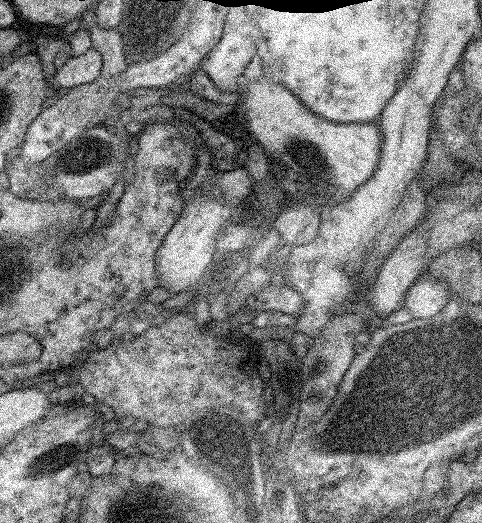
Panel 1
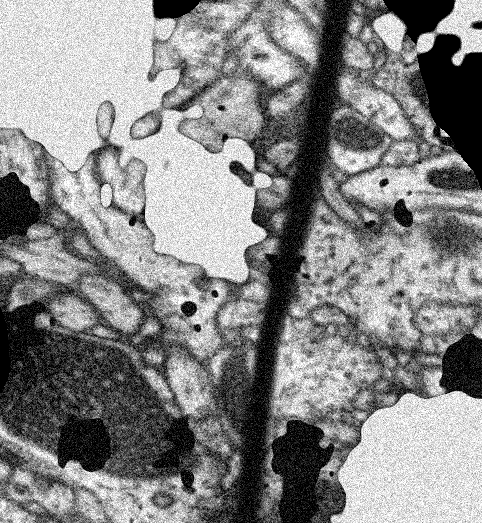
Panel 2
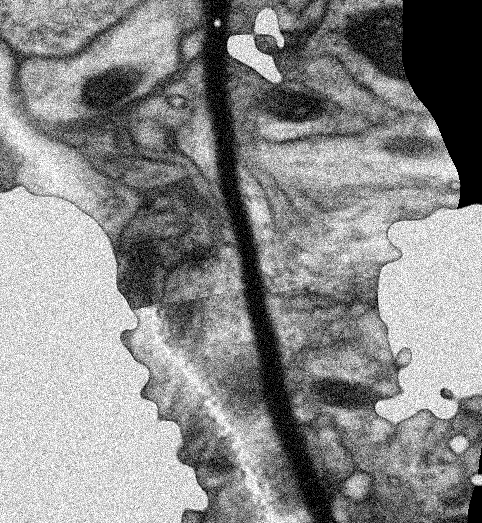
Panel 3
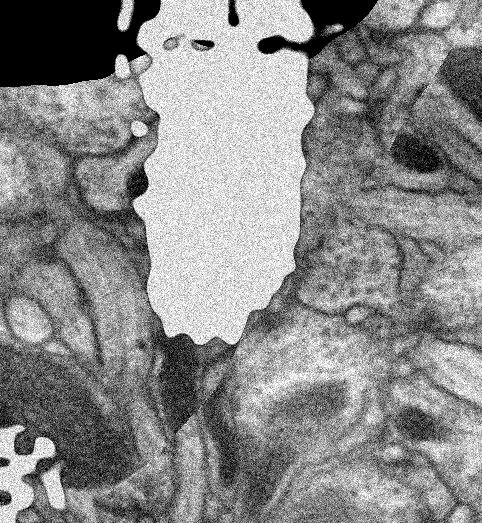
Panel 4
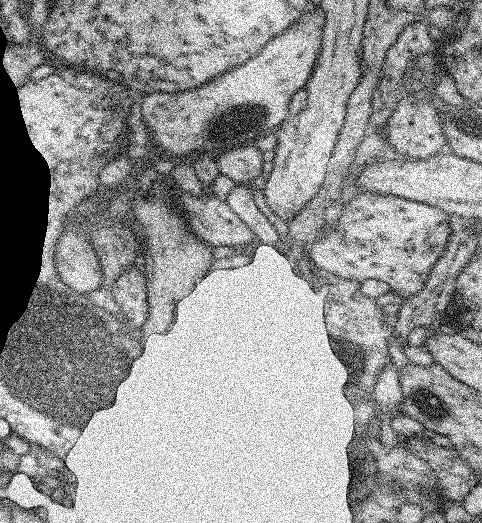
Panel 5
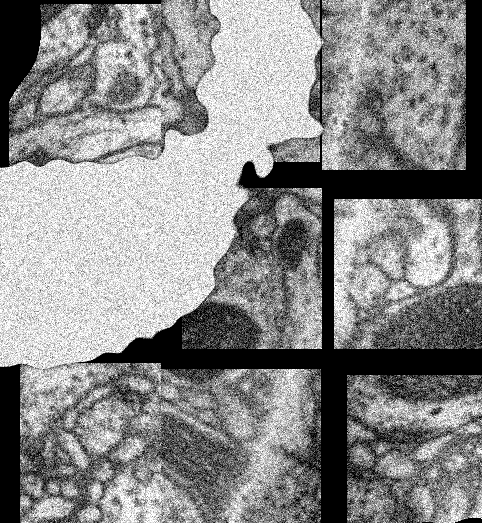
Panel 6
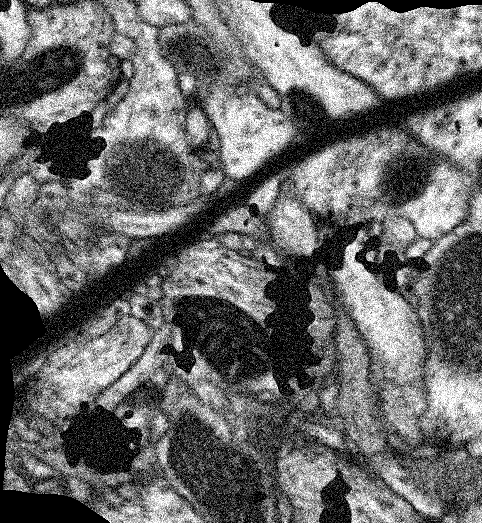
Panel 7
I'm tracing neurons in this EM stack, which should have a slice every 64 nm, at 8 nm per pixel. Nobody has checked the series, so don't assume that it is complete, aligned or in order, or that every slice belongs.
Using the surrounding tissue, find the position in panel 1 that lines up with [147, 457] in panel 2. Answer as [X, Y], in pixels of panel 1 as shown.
[370, 434]

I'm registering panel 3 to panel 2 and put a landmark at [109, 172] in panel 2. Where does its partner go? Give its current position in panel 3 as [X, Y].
[28, 82]

